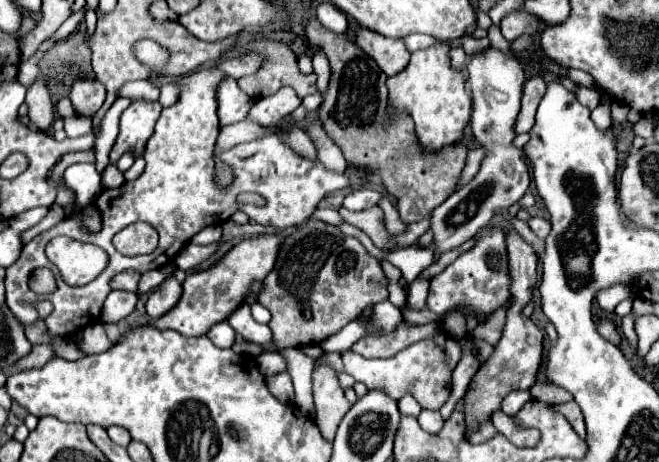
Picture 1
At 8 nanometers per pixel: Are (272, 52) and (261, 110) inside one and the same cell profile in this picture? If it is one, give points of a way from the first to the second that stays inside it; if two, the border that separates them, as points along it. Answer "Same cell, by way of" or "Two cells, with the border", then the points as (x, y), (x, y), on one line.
Two cells, with the border (255, 102), (271, 97), (285, 86), (292, 87), (294, 91), (297, 91), (301, 100)

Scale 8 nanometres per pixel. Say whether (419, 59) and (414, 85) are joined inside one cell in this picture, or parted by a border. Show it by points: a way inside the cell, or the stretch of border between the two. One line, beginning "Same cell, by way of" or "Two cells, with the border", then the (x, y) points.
Same cell, by way of (423, 72)

